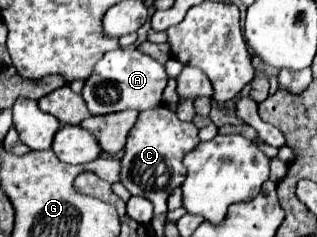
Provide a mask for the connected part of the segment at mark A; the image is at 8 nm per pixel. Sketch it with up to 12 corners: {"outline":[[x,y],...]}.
{"outline":[[125,47],[81,91],[91,115],[155,109],[165,67]]}

